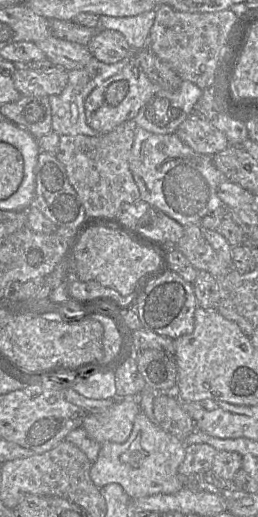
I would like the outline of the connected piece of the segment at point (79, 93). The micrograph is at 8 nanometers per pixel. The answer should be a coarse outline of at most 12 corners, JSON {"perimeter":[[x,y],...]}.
{"perimeter":[[93,57],[68,71],[59,95],[48,97],[59,136],[100,135],[87,124],[85,100],[130,60]]}

